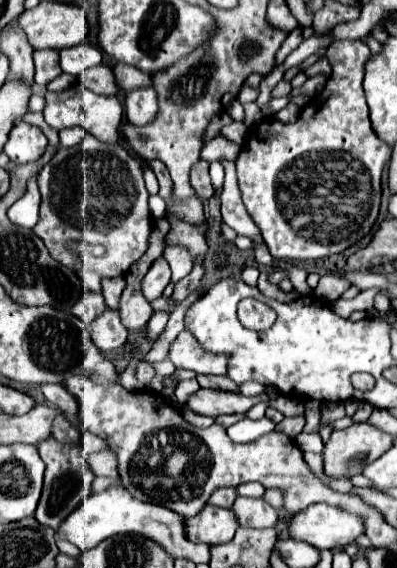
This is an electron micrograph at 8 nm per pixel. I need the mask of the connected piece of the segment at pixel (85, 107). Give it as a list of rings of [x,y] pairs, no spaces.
[[[71,85],[65,91],[45,91],[45,121],[55,127],[55,129],[67,129],[67,127],[75,127],[81,125],[85,131],[89,131],[91,135],[95,135],[99,141],[103,143],[117,143],[121,139],[119,135],[119,127],[121,127],[121,119],[123,119],[123,105],[119,103],[117,97],[105,97],[105,95],[97,95],[93,91],[89,91],[87,87]]]

